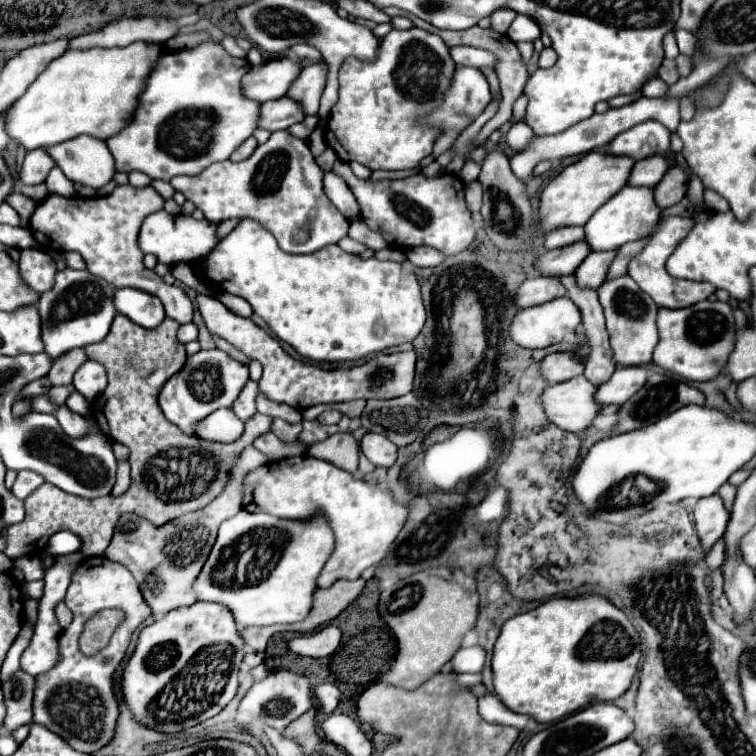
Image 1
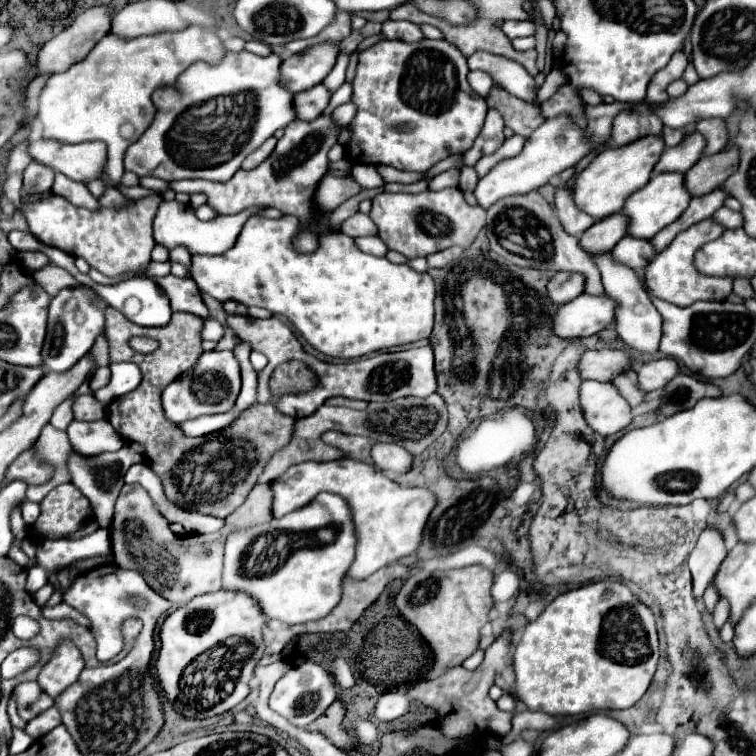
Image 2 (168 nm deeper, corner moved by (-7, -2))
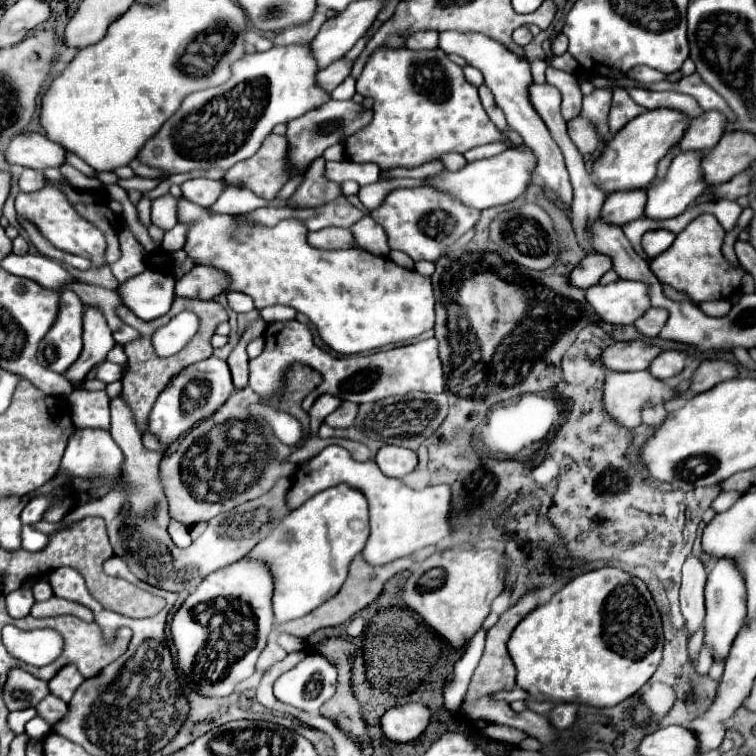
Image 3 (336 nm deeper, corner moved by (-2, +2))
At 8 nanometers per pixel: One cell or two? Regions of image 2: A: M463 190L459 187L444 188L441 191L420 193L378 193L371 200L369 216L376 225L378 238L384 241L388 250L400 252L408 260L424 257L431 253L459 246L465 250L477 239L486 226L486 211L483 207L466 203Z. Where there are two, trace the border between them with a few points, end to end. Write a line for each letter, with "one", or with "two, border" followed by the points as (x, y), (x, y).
A: one

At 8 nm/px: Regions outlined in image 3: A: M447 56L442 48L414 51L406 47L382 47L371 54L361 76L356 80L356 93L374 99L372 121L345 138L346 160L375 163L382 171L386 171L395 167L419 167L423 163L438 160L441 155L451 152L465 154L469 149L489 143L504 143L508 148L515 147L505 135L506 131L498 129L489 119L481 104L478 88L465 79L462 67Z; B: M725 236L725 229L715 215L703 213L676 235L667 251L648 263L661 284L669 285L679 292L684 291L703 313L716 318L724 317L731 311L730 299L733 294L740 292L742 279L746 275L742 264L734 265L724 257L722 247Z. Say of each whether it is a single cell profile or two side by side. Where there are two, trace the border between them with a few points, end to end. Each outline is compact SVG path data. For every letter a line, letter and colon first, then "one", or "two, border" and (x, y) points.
A: one
B: two, border (729, 299), (715, 298), (713, 300), (703, 300), (698, 304)

